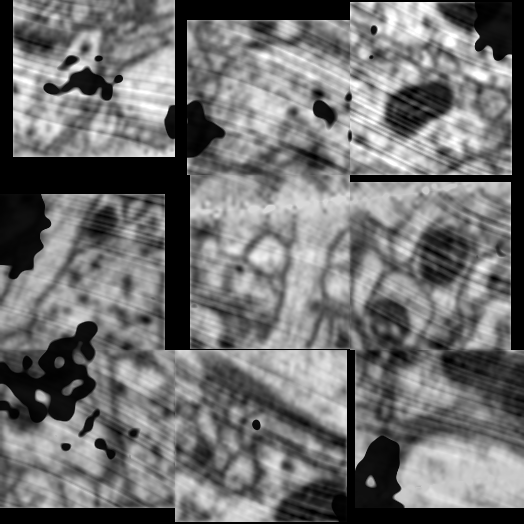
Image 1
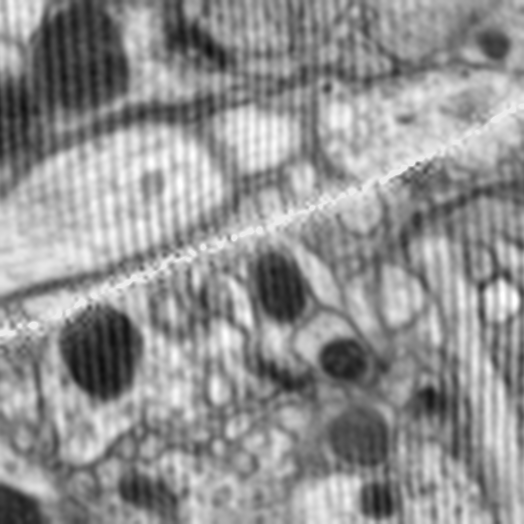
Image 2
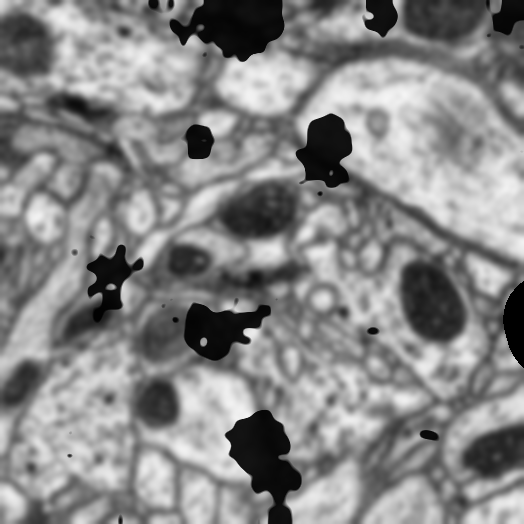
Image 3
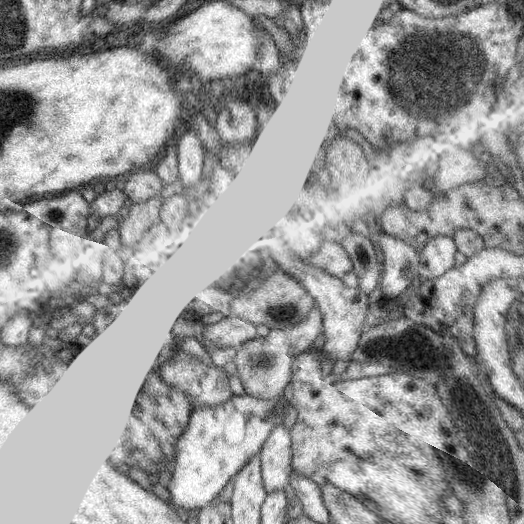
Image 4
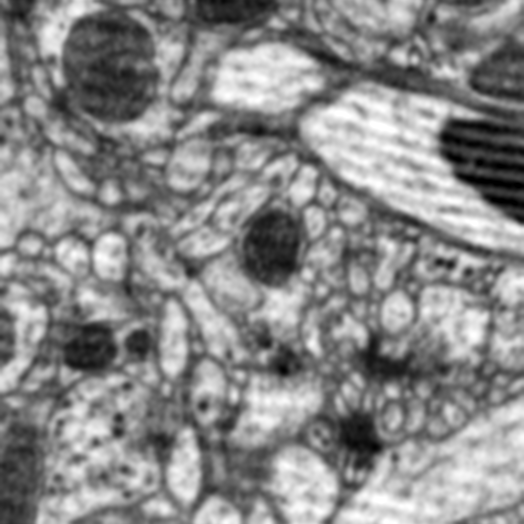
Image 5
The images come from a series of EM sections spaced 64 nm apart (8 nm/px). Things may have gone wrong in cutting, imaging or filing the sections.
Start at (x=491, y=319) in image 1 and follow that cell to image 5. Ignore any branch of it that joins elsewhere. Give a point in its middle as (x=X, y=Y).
(x=448, y=339)

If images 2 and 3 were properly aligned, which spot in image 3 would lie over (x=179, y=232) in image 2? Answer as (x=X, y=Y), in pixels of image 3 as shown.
(x=358, y=169)

